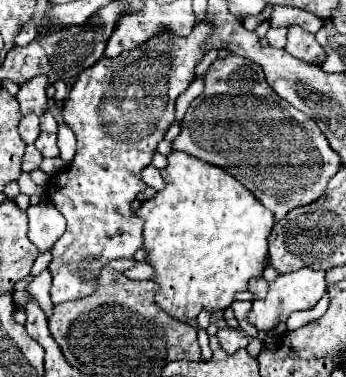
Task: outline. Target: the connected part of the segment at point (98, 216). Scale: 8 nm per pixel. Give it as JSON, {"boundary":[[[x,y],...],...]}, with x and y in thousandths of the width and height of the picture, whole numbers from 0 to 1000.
{"boundary":[[[578,58],[538,101],[497,101],[486,90],[462,90],[399,133],[370,133],[324,159],[295,154],[225,202],[185,286],[185,324],[220,361],[214,435],[202,435],[197,451],[150,467],[133,499],[150,541],[179,562],[197,589],[185,626],[150,653],[156,684],[139,706],[139,716],[150,721],[150,806],[260,785],[266,769],[277,769],[289,716],[318,690],[382,684],[382,674],[410,658],[416,589],[387,573],[376,546],[393,520],[422,499],[422,488],[410,483],[410,451],[439,430],[451,382],[474,366],[491,329],[503,324],[503,271],[561,212],[561,180],[590,149],[584,117],[607,85],[613,64]]]}

